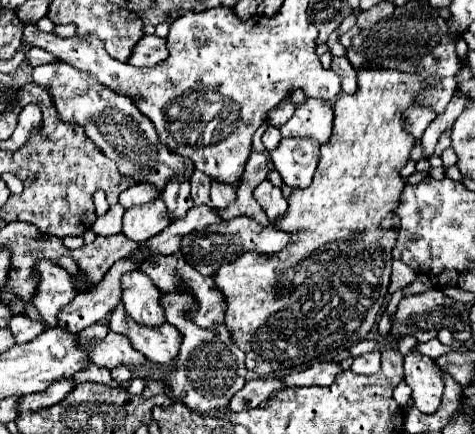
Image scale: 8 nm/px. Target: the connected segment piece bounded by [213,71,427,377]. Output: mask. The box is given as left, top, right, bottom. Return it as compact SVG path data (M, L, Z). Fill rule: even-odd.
M359 71L357 79L357 93L341 95L333 105L333 135L321 145L321 161L313 183L305 189L294 189L287 211L273 221L275 229L291 235L291 245L275 255L247 251L233 263L223 265L213 277L227 303L225 325L237 347L245 353L247 369L257 371L261 377L309 361L339 363L343 351L363 341L373 329L387 295L391 251L399 231L399 219L393 209L405 187L399 169L407 163L415 141L405 131L401 115L427 83L421 83L417 75L397 75L397 71Z

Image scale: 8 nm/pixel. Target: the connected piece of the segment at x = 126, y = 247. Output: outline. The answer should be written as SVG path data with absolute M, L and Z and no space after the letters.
M117 233L111 237L97 237L93 243L71 251L71 257L93 281L101 281L115 261L127 257L131 251L137 251L137 247L139 245L127 239L123 233Z

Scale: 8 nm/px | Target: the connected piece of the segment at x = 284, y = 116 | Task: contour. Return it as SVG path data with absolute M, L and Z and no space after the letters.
M289 97L289 99L285 99L285 103L281 103L281 107L273 109L273 111L269 113L269 117L267 117L267 125L281 127L281 125L293 115L293 111L295 111L295 105L291 103L291 97Z

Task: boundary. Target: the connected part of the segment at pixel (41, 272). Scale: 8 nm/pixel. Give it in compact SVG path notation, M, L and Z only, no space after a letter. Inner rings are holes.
M37 259L33 269L39 275L33 305L45 319L47 327L57 327L57 311L61 311L61 307L65 307L77 295L73 291L71 277L65 269L49 259Z

